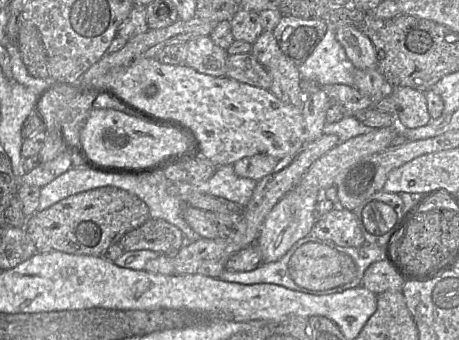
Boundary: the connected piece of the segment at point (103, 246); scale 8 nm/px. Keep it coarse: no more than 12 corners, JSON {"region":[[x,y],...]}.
{"region":[[103,186],[28,217],[37,253],[101,256],[150,218]]}

